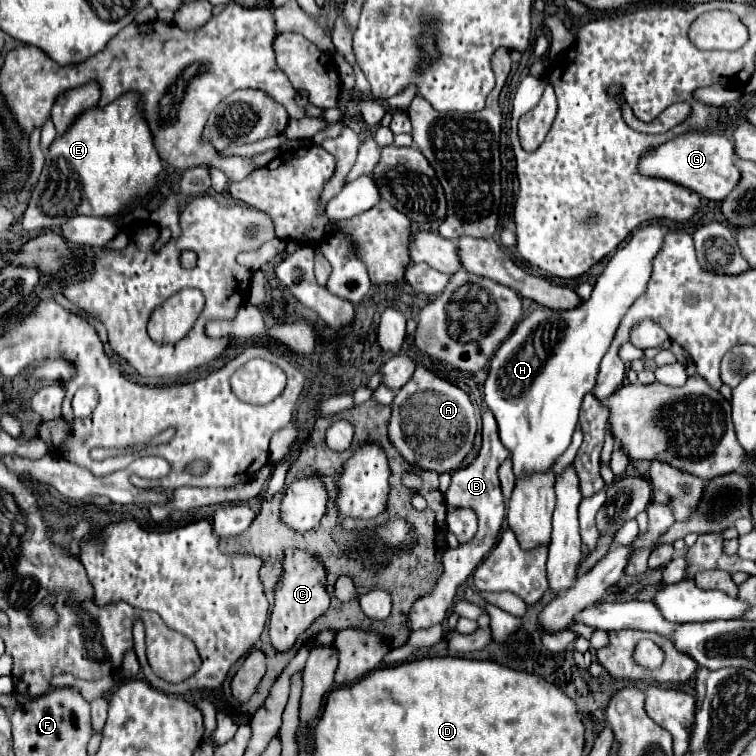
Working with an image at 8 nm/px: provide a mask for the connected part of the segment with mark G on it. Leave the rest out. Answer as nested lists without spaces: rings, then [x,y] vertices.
[[[689,130],[657,148],[649,148],[641,156],[639,172],[647,178],[661,178],[673,184],[681,184],[707,200],[725,200],[739,182],[739,170],[735,168],[733,160],[733,142],[725,134],[711,130]]]

